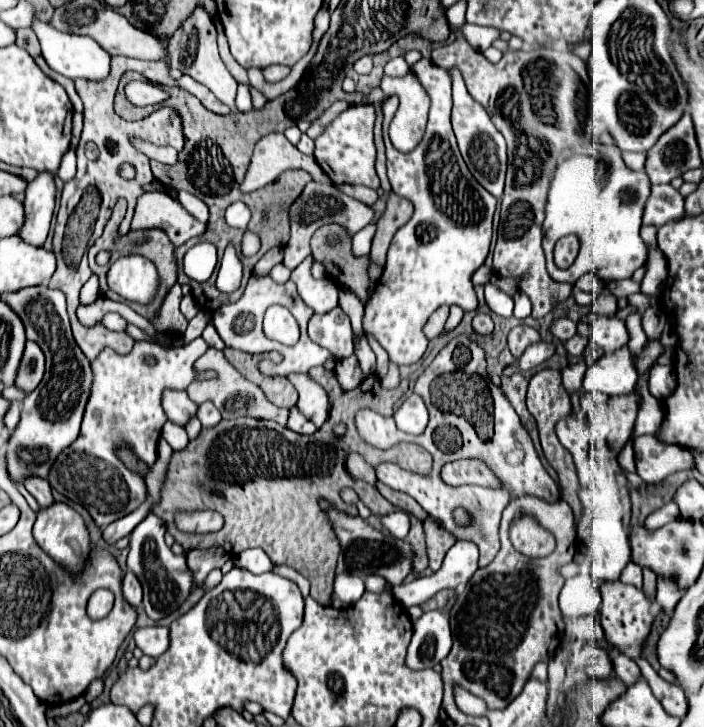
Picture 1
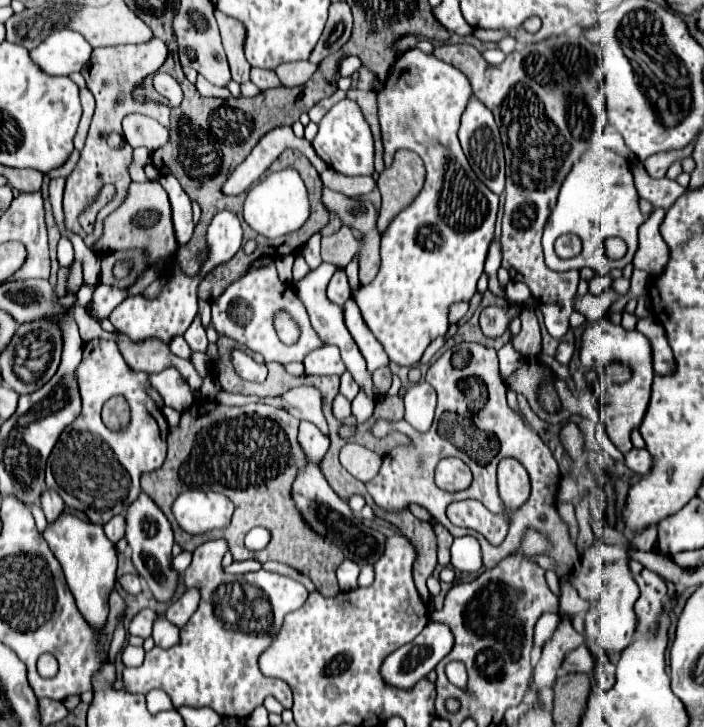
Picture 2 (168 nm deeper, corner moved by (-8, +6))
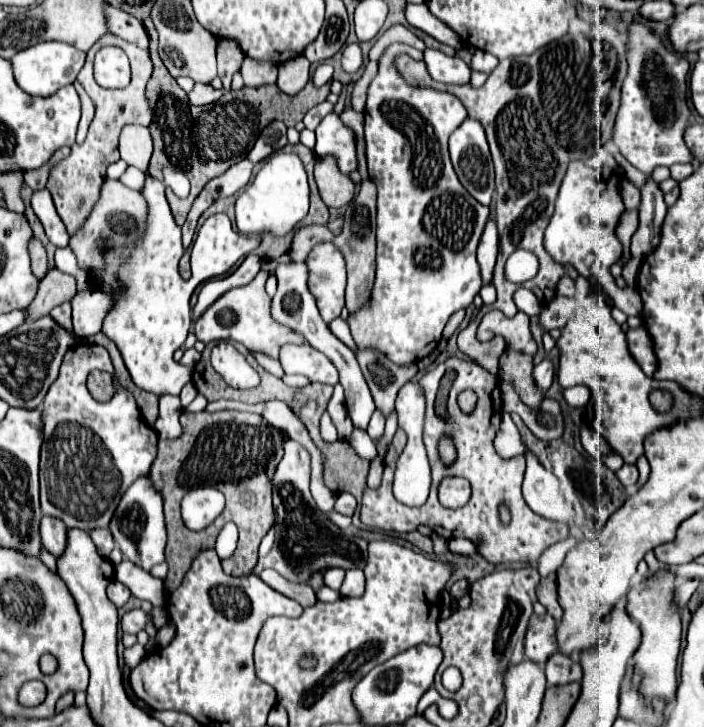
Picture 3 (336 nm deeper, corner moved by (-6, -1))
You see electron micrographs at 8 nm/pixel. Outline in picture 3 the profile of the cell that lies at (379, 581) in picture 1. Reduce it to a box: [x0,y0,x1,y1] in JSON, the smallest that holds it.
[340,569,366,597]

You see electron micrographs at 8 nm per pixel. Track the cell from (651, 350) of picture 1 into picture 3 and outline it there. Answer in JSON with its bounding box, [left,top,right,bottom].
[556,293,688,463]

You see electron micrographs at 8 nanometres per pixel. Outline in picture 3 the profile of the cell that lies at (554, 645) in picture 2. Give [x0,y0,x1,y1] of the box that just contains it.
[526,615,558,665]

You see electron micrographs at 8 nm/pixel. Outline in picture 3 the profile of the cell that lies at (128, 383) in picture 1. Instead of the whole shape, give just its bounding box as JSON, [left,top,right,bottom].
[40,343,158,531]

